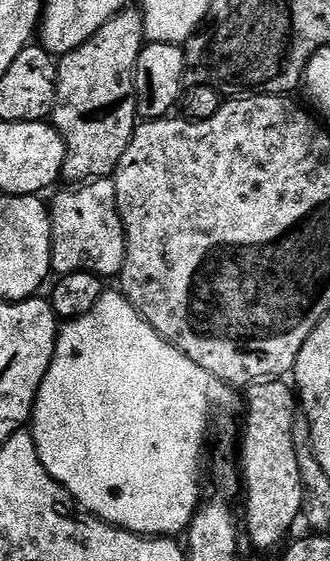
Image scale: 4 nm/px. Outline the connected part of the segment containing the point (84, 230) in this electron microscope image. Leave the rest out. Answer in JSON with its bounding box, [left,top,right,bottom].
[50,178,127,277]

